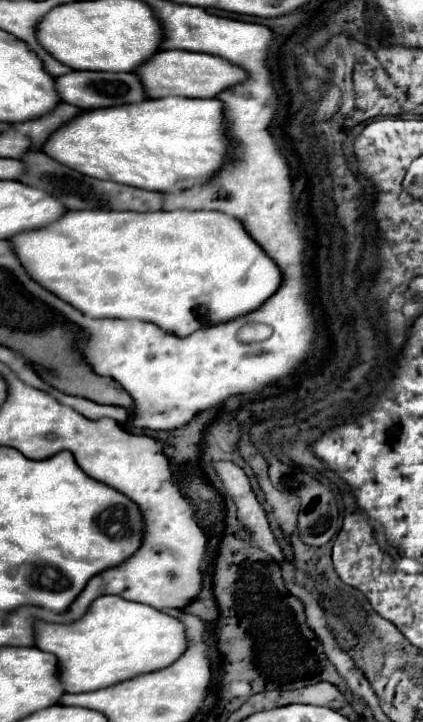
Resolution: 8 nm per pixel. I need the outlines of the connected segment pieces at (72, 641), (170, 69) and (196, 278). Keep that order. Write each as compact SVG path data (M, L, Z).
M98 597L94 605L88 609L88 615L72 625L50 625L44 623L40 627L40 647L42 651L54 653L60 661L60 683L66 687L66 693L88 693L88 691L98 691L106 689L112 685L118 685L122 681L134 679L138 675L154 673L160 669L166 669L172 665L180 655L186 653L188 649L188 633L182 621L176 617L170 617L158 609L152 609L150 605L126 601L120 597Z
M158 51L156 59L152 59L152 63L144 63L144 67L136 71L136 75L144 79L144 87L148 87L150 99L162 99L168 95L194 97L194 99L216 97L218 93L248 79L248 73L242 67L230 63L228 59L208 53L188 53L188 51Z
M68 211L60 223L44 231L16 235L16 255L32 279L72 303L88 317L136 319L158 325L170 335L188 337L204 325L226 323L262 307L282 283L280 267L258 247L244 225L216 211L158 211L136 215L130 211Z

